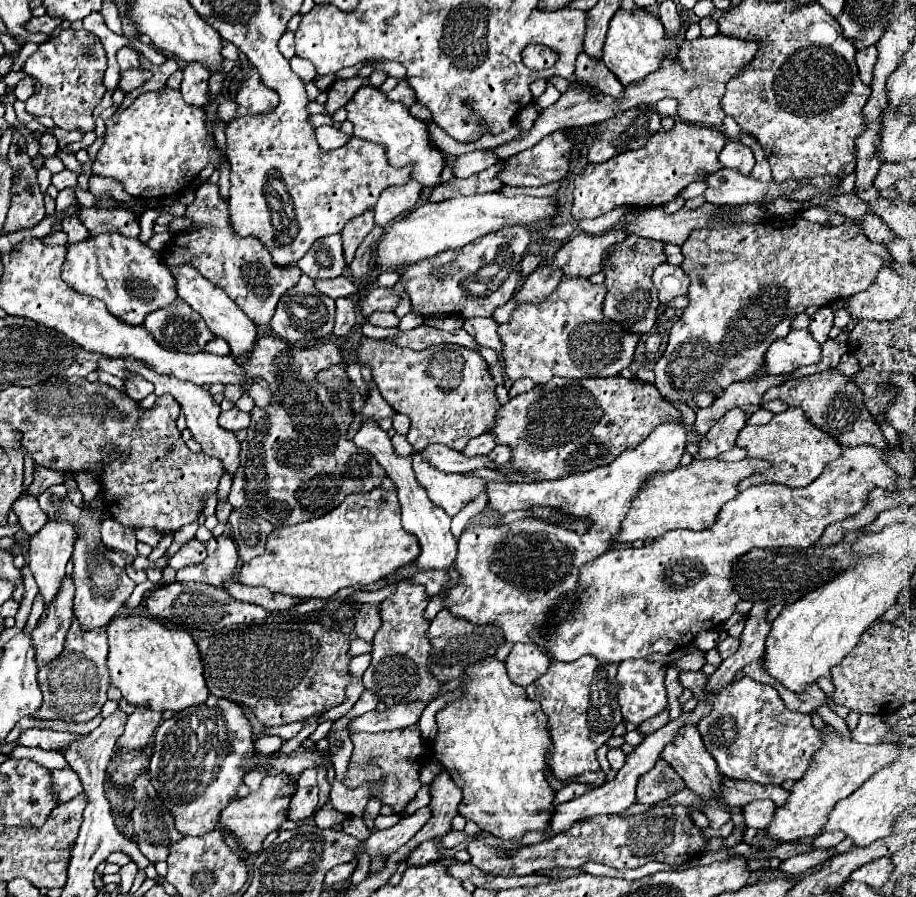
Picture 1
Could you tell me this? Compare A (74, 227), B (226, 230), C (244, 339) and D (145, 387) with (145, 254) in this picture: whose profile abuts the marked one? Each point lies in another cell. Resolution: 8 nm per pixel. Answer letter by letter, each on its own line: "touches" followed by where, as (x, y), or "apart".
A: touches (79, 242)
B: touches (163, 262)
C: touches (175, 283)
D: apart

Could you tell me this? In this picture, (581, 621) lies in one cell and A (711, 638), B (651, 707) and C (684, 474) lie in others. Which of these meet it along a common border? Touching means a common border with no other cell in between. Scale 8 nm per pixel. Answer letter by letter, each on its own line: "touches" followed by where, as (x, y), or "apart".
A: touches (704, 630)
B: touches (630, 658)
C: touches (702, 529)

